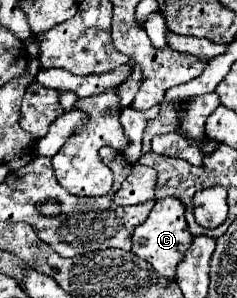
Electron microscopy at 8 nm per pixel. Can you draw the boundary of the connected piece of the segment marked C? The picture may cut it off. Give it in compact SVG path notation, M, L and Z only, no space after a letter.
M158 199L154 209L150 211L148 219L136 227L132 235L132 253L140 259L146 259L154 271L166 279L172 279L176 275L178 263L182 263L184 253L190 249L192 235L188 231L188 223L184 219L184 205L178 199Z

